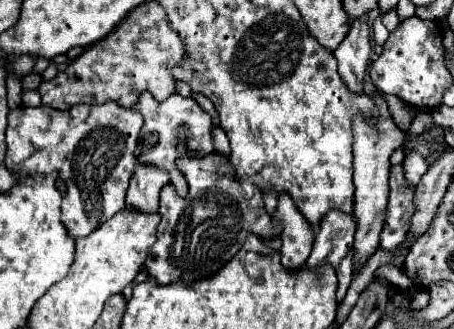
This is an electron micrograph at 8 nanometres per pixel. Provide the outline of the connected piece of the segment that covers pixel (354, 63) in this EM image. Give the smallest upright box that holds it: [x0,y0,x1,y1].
[335,19,371,93]

